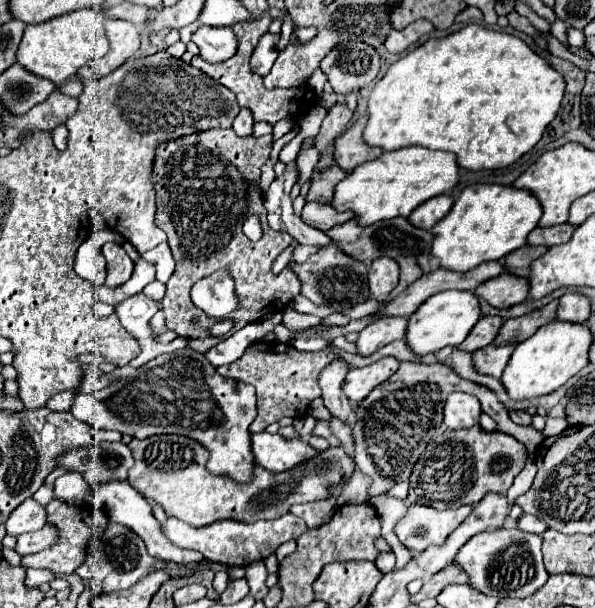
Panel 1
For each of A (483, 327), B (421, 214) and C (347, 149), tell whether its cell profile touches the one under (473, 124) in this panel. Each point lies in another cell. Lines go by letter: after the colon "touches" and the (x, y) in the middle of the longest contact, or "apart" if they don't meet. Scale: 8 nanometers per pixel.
A: apart
B: apart
C: touches (369, 144)

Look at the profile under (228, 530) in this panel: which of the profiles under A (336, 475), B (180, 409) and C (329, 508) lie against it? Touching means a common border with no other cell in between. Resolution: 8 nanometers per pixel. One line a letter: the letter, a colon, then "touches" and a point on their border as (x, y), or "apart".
A: touches (226, 519)
B: apart
C: touches (299, 517)

